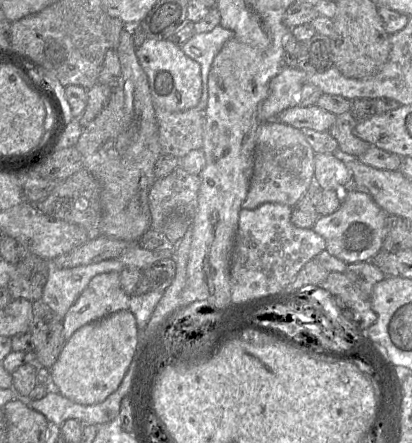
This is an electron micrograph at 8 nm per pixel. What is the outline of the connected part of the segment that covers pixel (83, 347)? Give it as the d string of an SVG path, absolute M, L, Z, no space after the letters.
M121 310L79 328L66 341L49 370L50 385L61 395L81 405L103 402L121 384L136 352L138 328L130 310Z

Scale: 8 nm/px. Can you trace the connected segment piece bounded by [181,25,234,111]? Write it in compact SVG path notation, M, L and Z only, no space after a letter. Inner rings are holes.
M218 25L210 32L194 34L183 46L181 50L191 59L201 66L202 95L198 105L199 110L205 111L208 102L208 76L212 62L220 52L223 45L234 37L232 30Z

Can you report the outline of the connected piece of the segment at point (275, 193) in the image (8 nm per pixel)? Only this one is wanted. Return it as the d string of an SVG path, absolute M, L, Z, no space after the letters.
M277 120L261 123L257 130L253 173L242 209L254 210L265 203L293 207L314 185L315 152L302 131Z

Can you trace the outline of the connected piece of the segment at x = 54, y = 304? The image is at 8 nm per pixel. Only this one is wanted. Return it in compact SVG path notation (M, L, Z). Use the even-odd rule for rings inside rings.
M118 259L60 269L49 263L47 282L40 301L63 319L93 277L101 273L122 272L125 266Z

